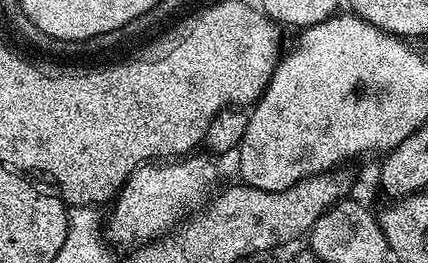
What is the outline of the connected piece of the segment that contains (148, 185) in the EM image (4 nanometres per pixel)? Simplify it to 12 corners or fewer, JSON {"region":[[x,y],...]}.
{"region":[[207,153],[139,166],[106,218],[113,247],[147,244],[217,189]]}

